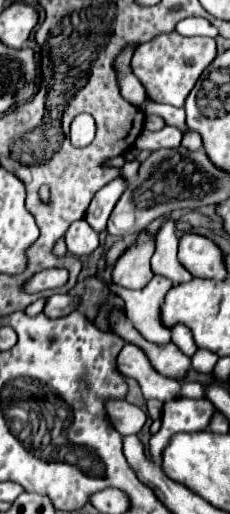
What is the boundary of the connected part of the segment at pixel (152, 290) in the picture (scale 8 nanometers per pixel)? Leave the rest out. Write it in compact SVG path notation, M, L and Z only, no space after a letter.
M154 276L142 290L118 288L118 296L122 296L126 304L126 316L150 342L170 342L170 330L162 324L162 298L166 298L170 288L172 282L162 276Z

